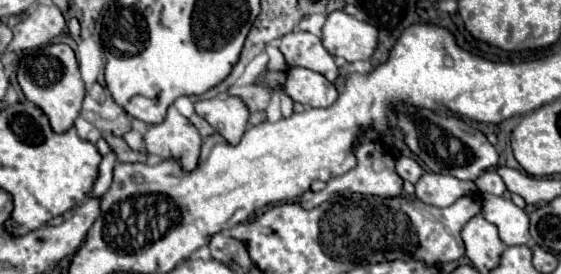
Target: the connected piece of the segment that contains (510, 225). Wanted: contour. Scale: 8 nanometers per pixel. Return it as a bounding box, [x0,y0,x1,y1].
[482,194,530,246]

